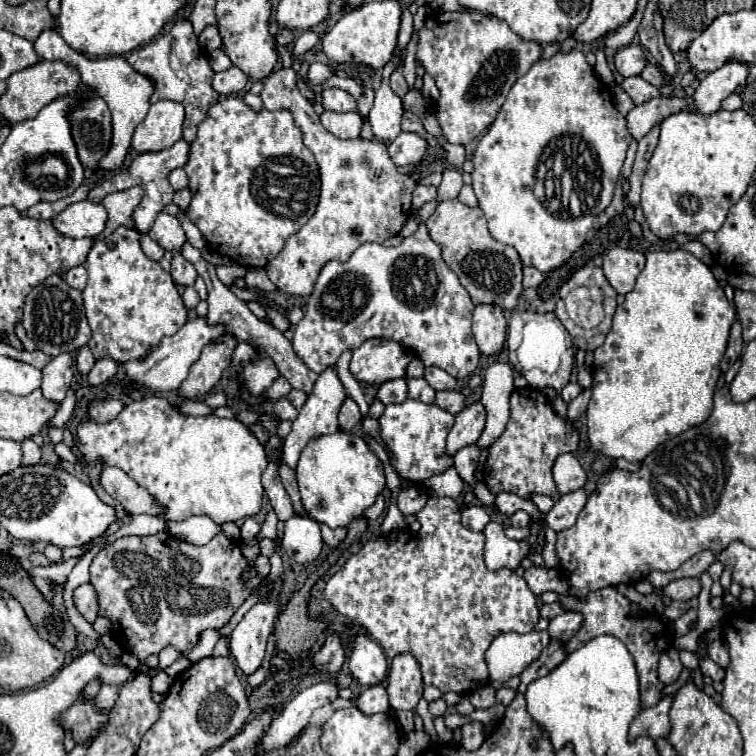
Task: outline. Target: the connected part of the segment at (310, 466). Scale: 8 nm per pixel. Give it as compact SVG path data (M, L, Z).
M345 431L313 437L301 451L295 477L309 519L325 523L331 529L347 527L353 519L361 517L385 487L385 473L377 455L369 449L363 437Z

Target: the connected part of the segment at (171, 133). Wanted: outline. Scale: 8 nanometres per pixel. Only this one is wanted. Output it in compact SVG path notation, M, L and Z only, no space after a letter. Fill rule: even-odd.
M157 101L151 105L147 117L133 133L133 149L137 153L155 153L173 147L183 135L185 111L181 103Z

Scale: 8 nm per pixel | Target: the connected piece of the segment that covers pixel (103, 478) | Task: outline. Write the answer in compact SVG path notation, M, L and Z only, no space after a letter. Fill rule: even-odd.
M105 467L99 475L101 487L115 497L131 515L135 513L147 513L147 515L159 515L161 507L153 503L153 497L129 479L127 473L123 473L119 467Z

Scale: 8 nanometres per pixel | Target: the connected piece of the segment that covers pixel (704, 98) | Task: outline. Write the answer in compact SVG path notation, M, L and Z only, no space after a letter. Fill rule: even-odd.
M727 63L725 67L709 73L693 93L695 111L699 115L713 115L719 111L721 101L731 93L739 91L745 85L749 75L749 65L743 63Z

